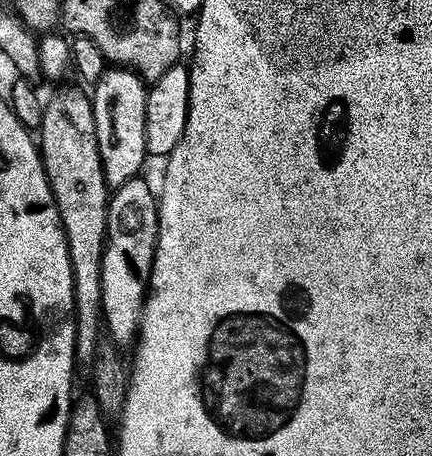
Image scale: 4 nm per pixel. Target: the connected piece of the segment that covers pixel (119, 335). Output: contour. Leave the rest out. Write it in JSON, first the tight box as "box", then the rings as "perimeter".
{"box":[101,176,159,347],"perimeter":[[[143,176],[129,179],[107,202],[107,246],[103,252],[101,299],[105,329],[119,347],[130,346],[139,332],[139,314],[151,280],[159,234],[159,202]]]}

